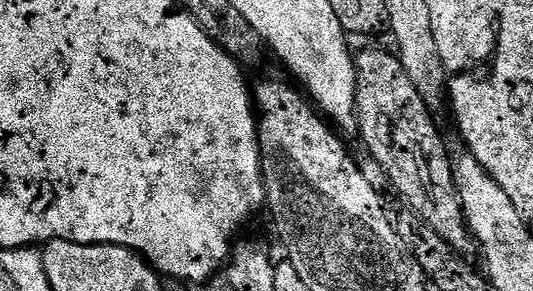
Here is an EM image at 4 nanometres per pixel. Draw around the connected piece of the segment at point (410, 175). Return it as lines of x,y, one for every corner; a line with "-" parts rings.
386,51
357,52
358,88
356,89
356,105
358,106
358,130
366,142
369,158
376,160
390,178
390,187
398,190
398,195
411,207
413,214
425,226
430,227
459,255
469,256
472,236
466,225
462,198
458,195
458,186
454,183
454,165
451,152
446,152
446,143
430,116
431,108
425,97
416,89
412,77
403,69
397,54

